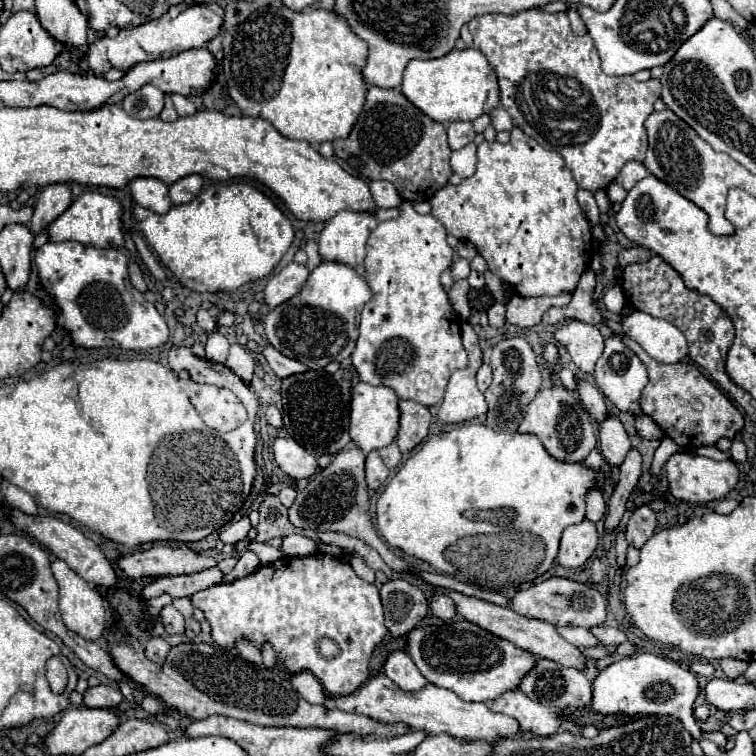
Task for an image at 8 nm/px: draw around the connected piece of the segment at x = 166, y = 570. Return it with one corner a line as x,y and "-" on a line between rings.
154,545
146,551
126,553
116,559
116,565
132,579
138,577
176,577
192,575
216,567
216,559
204,557
190,547

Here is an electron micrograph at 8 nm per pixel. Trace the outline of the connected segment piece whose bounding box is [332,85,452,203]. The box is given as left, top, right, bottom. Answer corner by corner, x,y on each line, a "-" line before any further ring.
368,87
368,95
366,95
366,105
354,125
354,129
350,131
350,135
346,139
336,139
332,141
334,147
334,155
348,161
350,157
358,157
362,161
362,165
354,165
354,171
358,171
360,175
368,177
370,181
374,179
384,179
390,181
400,197
408,203
416,203
416,201
430,201
450,179
452,169
450,169
450,147
446,141
446,129
442,123
430,119
426,113
422,113
414,103
410,103
404,93
400,89
382,89
382,87

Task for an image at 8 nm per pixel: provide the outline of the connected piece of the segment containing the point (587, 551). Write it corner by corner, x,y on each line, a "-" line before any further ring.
584,519
580,525
570,525
562,533
556,563
570,569
582,567
592,557
596,543
598,543
598,535
594,523

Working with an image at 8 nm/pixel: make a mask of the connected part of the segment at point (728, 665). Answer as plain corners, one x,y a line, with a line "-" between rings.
722,659
718,665
728,679
736,679
738,675
742,675
748,669
748,663
740,659

